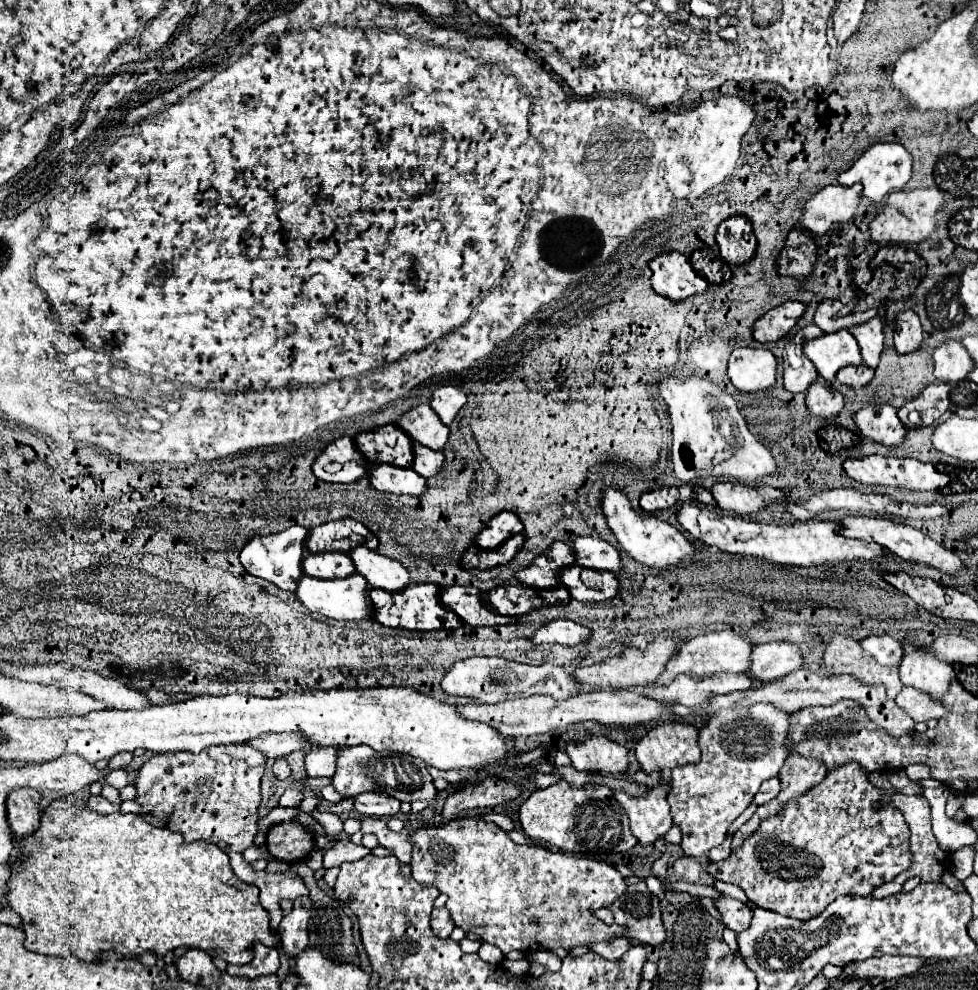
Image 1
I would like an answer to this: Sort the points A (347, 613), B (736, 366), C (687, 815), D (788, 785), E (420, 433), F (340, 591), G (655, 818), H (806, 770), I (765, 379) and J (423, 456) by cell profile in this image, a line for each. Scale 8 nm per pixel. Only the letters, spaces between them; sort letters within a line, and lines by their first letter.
A F
B I
C
D H
E
G
J

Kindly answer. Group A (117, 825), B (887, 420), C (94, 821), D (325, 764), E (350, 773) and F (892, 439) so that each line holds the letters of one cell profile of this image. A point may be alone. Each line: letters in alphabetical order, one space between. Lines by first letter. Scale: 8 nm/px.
A C
B F
D
E

